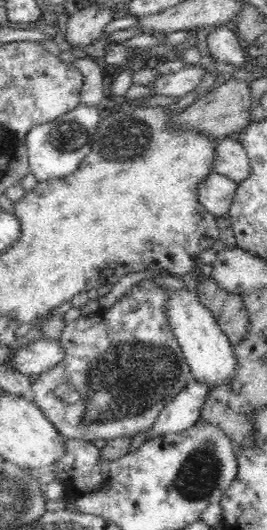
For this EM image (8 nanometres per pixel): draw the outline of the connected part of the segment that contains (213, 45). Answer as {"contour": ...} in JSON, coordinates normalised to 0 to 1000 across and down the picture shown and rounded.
{"contour":[[[865,47],[779,55],[772,64],[772,94],[816,119],[899,123],[933,109],[933,98],[899,89],[899,70]]]}

